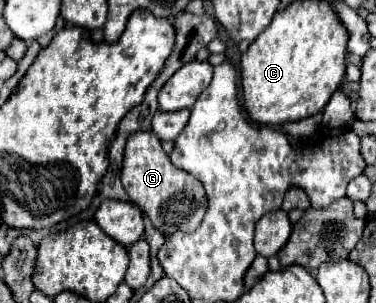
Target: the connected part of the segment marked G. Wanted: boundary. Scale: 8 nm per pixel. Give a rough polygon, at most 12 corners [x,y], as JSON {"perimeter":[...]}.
{"perimeter":[[153,132],[127,140],[121,182],[165,236],[197,230],[207,194]]}

